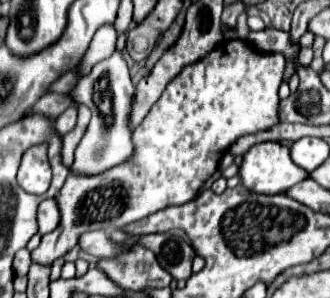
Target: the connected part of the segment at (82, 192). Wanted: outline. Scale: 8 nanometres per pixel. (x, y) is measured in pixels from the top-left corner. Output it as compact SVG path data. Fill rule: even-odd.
M230 38L222 40L216 50L206 54L188 68L180 70L180 74L166 86L164 94L150 108L144 122L134 130L132 144L134 154L128 162L120 166L112 166L112 170L104 170L104 174L84 176L84 174L68 174L66 184L56 196L60 210L60 226L50 234L42 236L40 246L32 252L32 262L50 264L56 258L70 252L80 236L90 230L120 230L132 222L154 214L156 210L164 210L168 206L180 206L196 198L200 188L212 178L218 170L218 162L224 152L236 142L236 138L244 134L254 134L260 130L268 130L278 122L278 88L282 84L282 72L286 66L286 58L280 52L262 52L252 42Z

